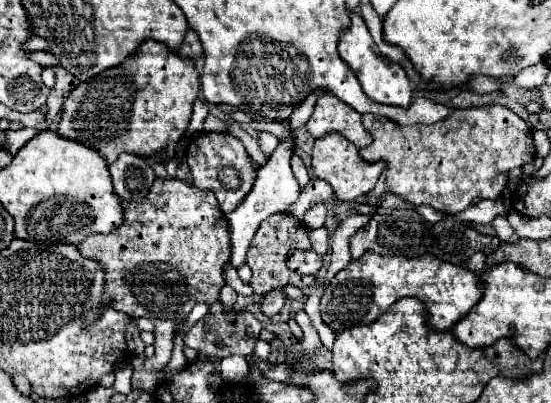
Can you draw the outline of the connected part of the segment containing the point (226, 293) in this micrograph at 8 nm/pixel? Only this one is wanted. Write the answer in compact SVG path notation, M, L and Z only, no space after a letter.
M224 286L220 290L220 302L222 302L222 312L232 312L232 304L236 302L238 294L230 288L230 286Z

